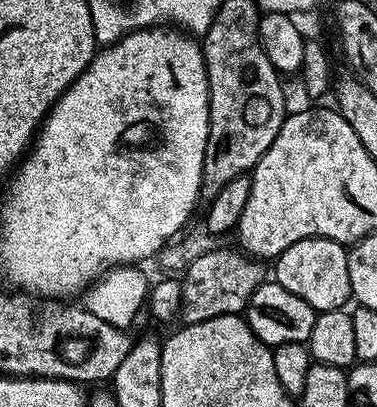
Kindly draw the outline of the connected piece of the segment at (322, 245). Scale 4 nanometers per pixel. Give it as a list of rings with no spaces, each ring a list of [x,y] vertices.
[[[310,238],[294,242],[285,252],[275,257],[275,283],[286,286],[290,294],[298,294],[302,302],[310,302],[317,314],[344,308],[352,300],[348,248],[326,238]]]

